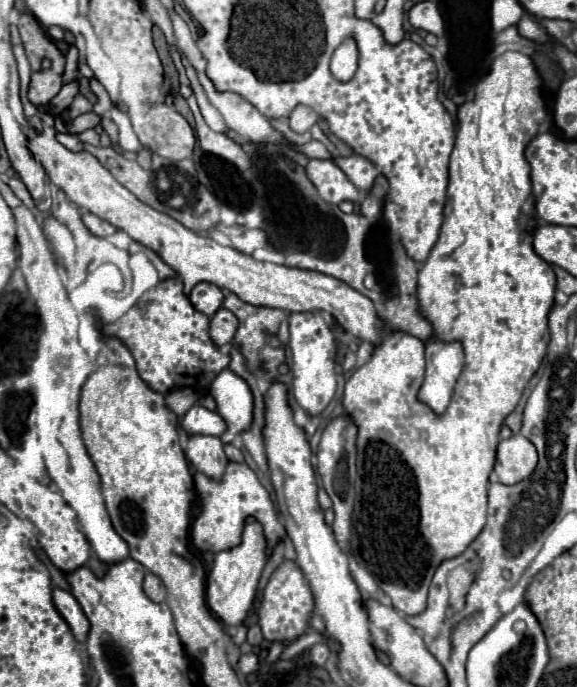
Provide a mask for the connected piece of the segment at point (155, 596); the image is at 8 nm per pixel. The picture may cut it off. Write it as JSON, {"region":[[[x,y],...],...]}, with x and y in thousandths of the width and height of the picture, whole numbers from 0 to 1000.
{"region":[[[255,834],[251,837],[251,849],[248,849],[248,857],[251,857],[251,863],[255,863],[255,869],[262,872],[262,875],[269,875],[269,878],[282,878],[286,875],[286,852],[279,849],[279,843],[272,840],[272,837],[265,837],[265,834]]]}

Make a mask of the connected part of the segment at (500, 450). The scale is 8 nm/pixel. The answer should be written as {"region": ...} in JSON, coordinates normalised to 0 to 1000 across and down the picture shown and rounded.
{"region":[[[906,633],[872,639],[861,651],[858,689],[872,706],[893,706],[913,697],[931,680],[931,654]]]}

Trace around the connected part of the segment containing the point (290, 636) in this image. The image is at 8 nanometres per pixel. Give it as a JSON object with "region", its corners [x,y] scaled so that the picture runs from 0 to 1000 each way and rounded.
{"region":[[[504,817],[487,820],[487,825],[480,825],[477,834],[470,837],[470,843],[466,843],[466,849],[459,854],[459,869],[456,869],[452,884],[445,889],[449,910],[452,910],[452,918],[456,918],[459,930],[466,930],[466,933],[487,930],[487,933],[497,933],[497,936],[511,933],[515,927],[522,927],[529,921],[539,889],[542,889],[542,866],[532,854],[529,837]]]}

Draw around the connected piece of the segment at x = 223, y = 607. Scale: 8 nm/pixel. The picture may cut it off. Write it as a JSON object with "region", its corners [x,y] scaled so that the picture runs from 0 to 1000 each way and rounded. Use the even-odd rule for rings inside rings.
{"region":[[[432,755],[421,773],[421,787],[418,793],[383,802],[371,808],[369,821],[359,840],[359,854],[355,854],[355,869],[362,886],[393,910],[418,910],[438,881],[445,849],[452,840],[452,831],[463,820],[463,790],[456,785],[456,770],[442,755]]]}

